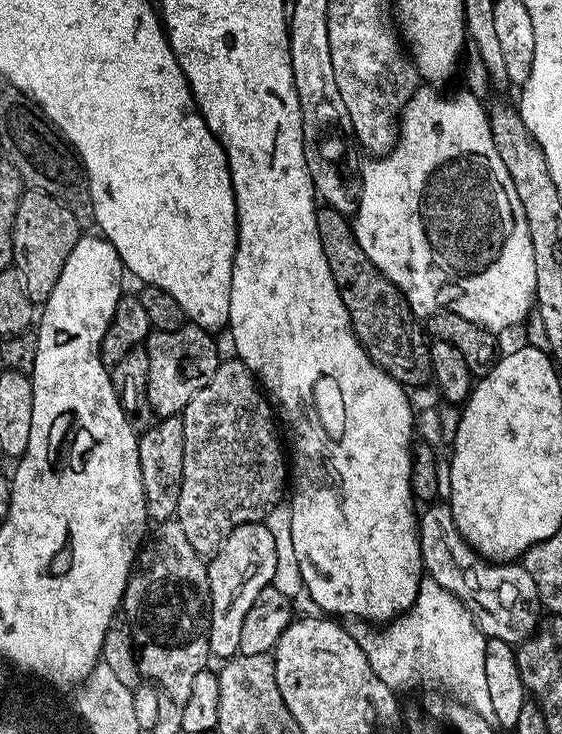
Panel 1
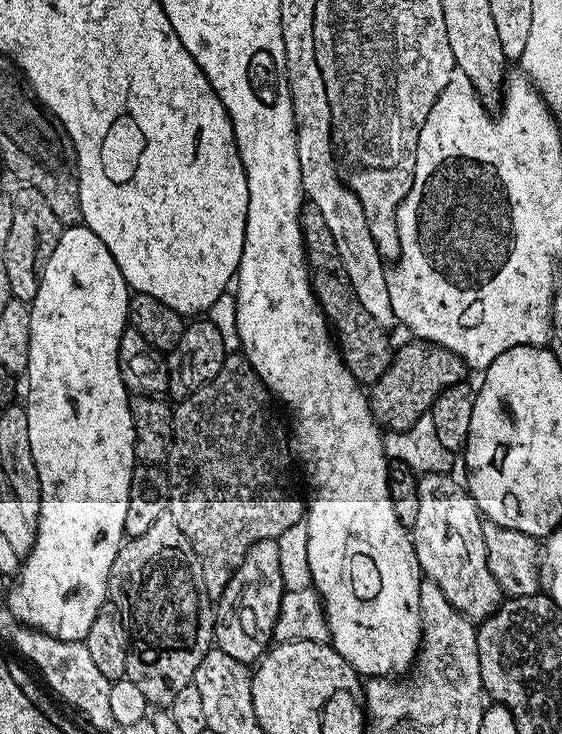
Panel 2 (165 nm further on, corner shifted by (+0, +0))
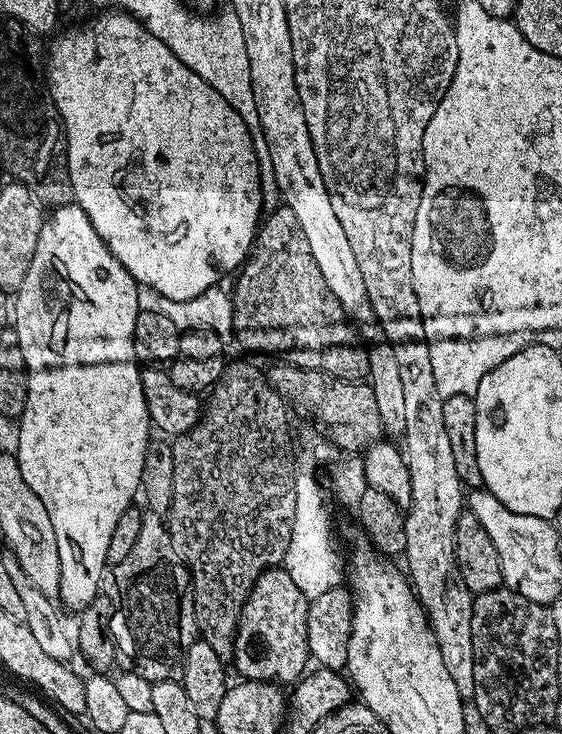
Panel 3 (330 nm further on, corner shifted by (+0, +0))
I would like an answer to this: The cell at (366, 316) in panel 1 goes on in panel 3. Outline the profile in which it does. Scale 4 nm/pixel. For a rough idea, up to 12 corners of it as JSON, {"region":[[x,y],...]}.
{"region":[[294,210],[263,217],[235,273],[248,352],[285,336],[321,372],[360,382],[357,329]]}

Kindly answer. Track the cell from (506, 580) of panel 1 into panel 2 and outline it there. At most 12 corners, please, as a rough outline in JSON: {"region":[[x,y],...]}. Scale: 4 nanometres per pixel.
{"region":[[451,473],[417,479],[419,571],[479,624],[504,595]]}

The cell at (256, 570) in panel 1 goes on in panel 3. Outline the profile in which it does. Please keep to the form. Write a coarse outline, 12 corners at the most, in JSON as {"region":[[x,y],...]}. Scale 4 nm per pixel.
{"region":[[283,566],[240,607],[230,657],[244,680],[296,682],[308,602]]}

